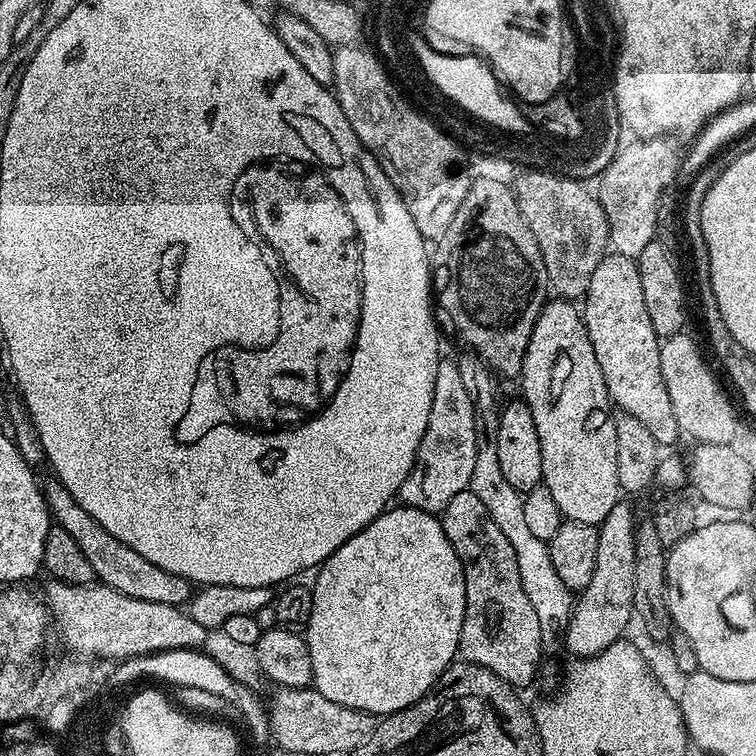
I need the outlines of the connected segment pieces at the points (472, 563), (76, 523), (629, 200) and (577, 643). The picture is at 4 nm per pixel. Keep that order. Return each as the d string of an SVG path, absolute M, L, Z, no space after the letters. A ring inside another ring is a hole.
M470 490L450 498L440 516L440 525L446 530L446 538L450 538L450 546L454 546L454 554L458 554L462 562L466 582L466 614L462 618L459 659L466 664L482 666L513 688L524 690L540 668L546 629L538 622L530 598L526 598L514 546L510 546L506 534L498 530L478 494ZM495 608L500 611L501 620L488 620Z
M45 479L42 491L55 527L66 530L66 534L74 538L78 550L82 550L86 562L90 562L92 575L99 583L118 590L118 594L126 594L130 598L138 598L146 602L184 606L191 601L194 595L194 585L191 580L170 574L170 570L162 570L162 566L154 566L154 562L142 558L138 550L130 550L126 542L118 542L118 538L114 538L114 534L110 534L110 530L106 530L102 522L90 518L90 514L86 514L86 510L82 510L82 506L74 502L70 490L66 490L66 486L62 486L60 480Z
M666 136L636 138L633 141L633 144L626 145L625 143L604 171L599 174L598 182L600 182L600 185L594 188L594 192L608 219L608 243L611 251L617 256L635 258L642 254L642 250L646 250L646 246L650 246L652 240L657 239L658 229L656 224L659 208L665 199L664 187L675 181L680 168L682 152L681 149L676 149L677 141Z
M621 502L606 514L598 526L598 562L594 562L594 578L575 597L572 617L563 633L564 644L576 658L597 656L615 640L621 639L626 624L634 613L634 542L638 527L632 508Z

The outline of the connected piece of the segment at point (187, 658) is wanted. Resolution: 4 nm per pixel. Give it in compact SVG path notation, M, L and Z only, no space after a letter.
M170 648L162 652L148 653L144 656L135 656L128 659L128 661L120 662L114 674L110 678L110 684L115 686L122 686L130 682L142 679L144 676L148 678L160 679L168 684L174 684L176 688L192 688L198 690L207 690L210 694L215 694L220 698L226 700L228 706L234 711L238 712L243 720L247 723L246 726L250 732L253 742L258 746L264 746L271 743L271 728L268 722L268 714L265 705L254 698L252 699L251 690L240 680L234 678L216 659L203 653L201 649L191 648Z

